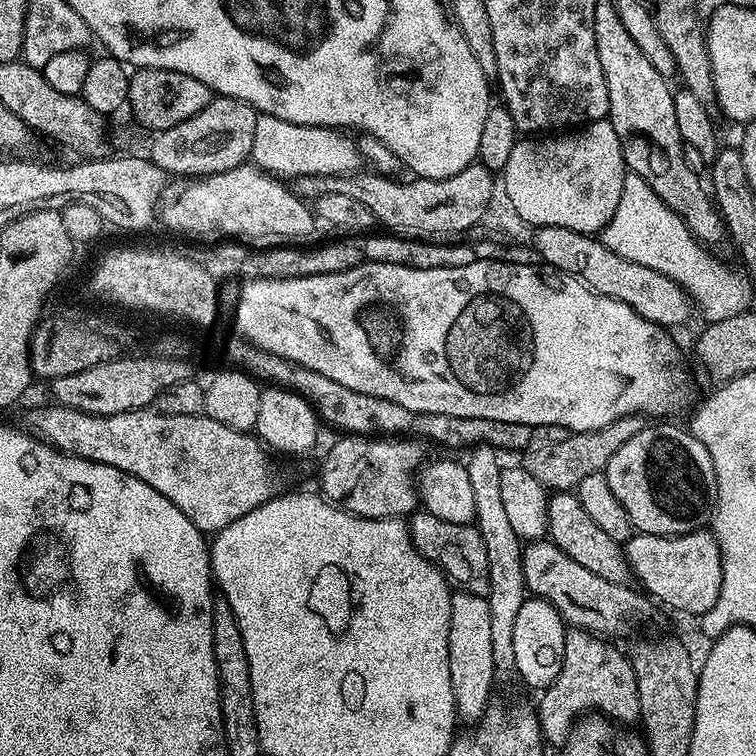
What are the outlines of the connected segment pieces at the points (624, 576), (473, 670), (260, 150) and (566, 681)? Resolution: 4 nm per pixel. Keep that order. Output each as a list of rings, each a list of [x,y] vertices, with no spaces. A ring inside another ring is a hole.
[[[553,491],[548,497],[548,534],[547,539],[560,548],[574,562],[586,566],[590,574],[598,574],[598,578],[606,578],[606,582],[615,584],[633,583],[634,577],[627,560],[621,541],[610,538],[597,524],[590,514],[582,510],[582,502],[578,502],[575,491]]]
[[[459,590],[452,592],[450,602],[450,686],[454,690],[456,714],[461,721],[478,722],[490,707],[492,680],[497,679],[494,646],[490,646],[490,606],[483,596]]]
[[[258,115],[254,129],[254,142],[251,163],[263,172],[275,178],[295,178],[297,176],[347,176],[361,167],[360,151],[356,148],[356,140],[351,135],[335,128],[319,128],[318,126],[298,126],[294,122],[282,122],[282,118]]]
[[[569,627],[564,634],[562,670],[558,678],[539,693],[540,732],[549,745],[563,745],[576,721],[585,714],[607,716],[620,726],[632,726],[640,718],[638,682],[631,659],[615,648],[615,643],[594,636],[585,628]]]

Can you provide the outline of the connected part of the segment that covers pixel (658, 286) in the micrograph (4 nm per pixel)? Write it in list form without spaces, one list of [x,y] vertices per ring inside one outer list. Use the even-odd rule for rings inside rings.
[[[542,226],[536,228],[534,234],[536,237],[530,240],[530,244],[547,267],[570,274],[570,278],[578,278],[578,282],[598,294],[626,302],[626,306],[642,314],[642,318],[662,328],[675,330],[694,316],[694,305],[678,282],[666,278],[666,274],[658,274],[658,270],[650,270],[650,266],[638,266],[638,262],[614,254],[614,250],[604,245],[603,239],[578,230],[566,230],[566,226]]]

